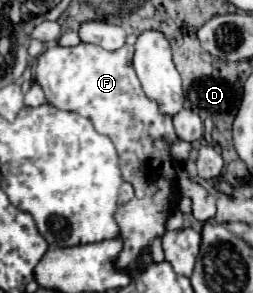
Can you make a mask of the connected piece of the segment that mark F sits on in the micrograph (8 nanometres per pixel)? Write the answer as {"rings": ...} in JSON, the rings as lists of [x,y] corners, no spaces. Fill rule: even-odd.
{"rings":[[[80,43],[76,47],[58,47],[56,45],[56,47],[46,49],[38,57],[38,65],[36,65],[36,81],[42,87],[42,91],[46,93],[46,101],[50,105],[54,105],[56,109],[74,111],[74,113],[90,119],[98,133],[110,137],[110,141],[114,143],[114,147],[120,155],[122,175],[128,183],[132,183],[132,187],[136,191],[134,201],[120,205],[116,211],[116,223],[120,225],[120,231],[124,237],[124,251],[140,251],[142,243],[152,243],[152,239],[156,235],[166,233],[164,223],[172,211],[170,199],[168,199],[170,187],[174,187],[176,179],[178,179],[178,167],[170,159],[170,153],[168,153],[170,145],[176,141],[172,117],[164,117],[158,111],[158,105],[144,95],[134,69],[128,67],[128,61],[132,59],[132,55],[134,55],[132,45],[126,45],[126,47],[118,49],[116,53],[108,53],[100,45],[92,45],[92,43]]]}

